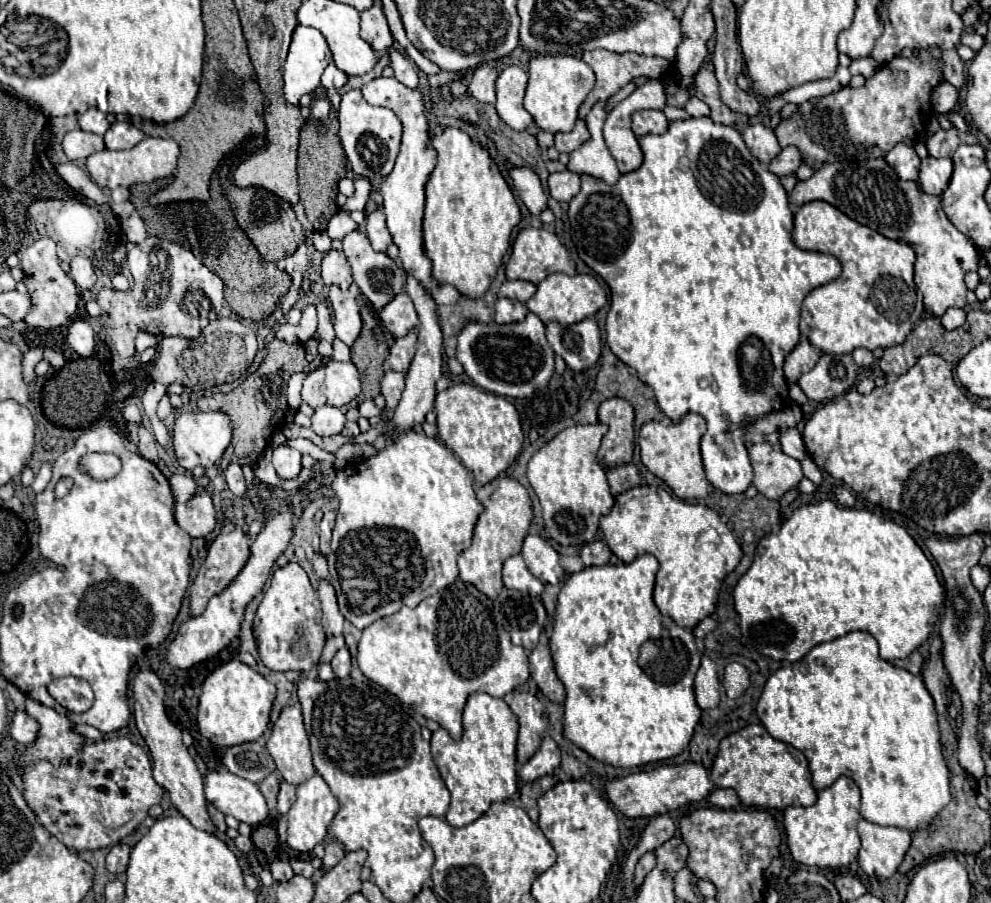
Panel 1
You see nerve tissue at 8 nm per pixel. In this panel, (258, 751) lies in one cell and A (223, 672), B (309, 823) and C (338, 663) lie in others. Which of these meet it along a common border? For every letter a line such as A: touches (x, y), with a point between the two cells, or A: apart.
A: touches (240, 744)
B: apart
C: apart

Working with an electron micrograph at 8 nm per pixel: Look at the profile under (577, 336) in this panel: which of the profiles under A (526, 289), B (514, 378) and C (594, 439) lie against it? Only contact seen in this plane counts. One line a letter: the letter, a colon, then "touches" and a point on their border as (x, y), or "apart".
A: apart
B: touches (547, 341)
C: apart

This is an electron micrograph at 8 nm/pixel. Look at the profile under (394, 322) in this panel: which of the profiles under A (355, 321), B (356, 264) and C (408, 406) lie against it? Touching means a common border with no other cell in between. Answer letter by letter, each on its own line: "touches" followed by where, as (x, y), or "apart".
A: apart
B: touches (390, 300)
C: touches (413, 305)

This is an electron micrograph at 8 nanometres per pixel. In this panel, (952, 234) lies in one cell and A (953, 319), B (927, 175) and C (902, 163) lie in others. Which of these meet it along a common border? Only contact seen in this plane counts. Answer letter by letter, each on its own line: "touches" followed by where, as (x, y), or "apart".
A: touches (952, 307)
B: touches (930, 194)
C: touches (900, 177)

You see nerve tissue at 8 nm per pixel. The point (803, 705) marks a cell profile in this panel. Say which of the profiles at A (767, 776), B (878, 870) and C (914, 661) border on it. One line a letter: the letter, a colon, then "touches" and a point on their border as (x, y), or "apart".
A: touches (794, 748)
B: touches (886, 825)
C: touches (905, 669)

